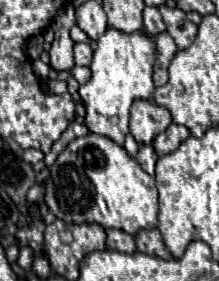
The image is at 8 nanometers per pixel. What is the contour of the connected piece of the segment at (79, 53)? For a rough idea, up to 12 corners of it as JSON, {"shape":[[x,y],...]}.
{"shape":[[74,44],[76,66],[90,66],[90,44]]}

